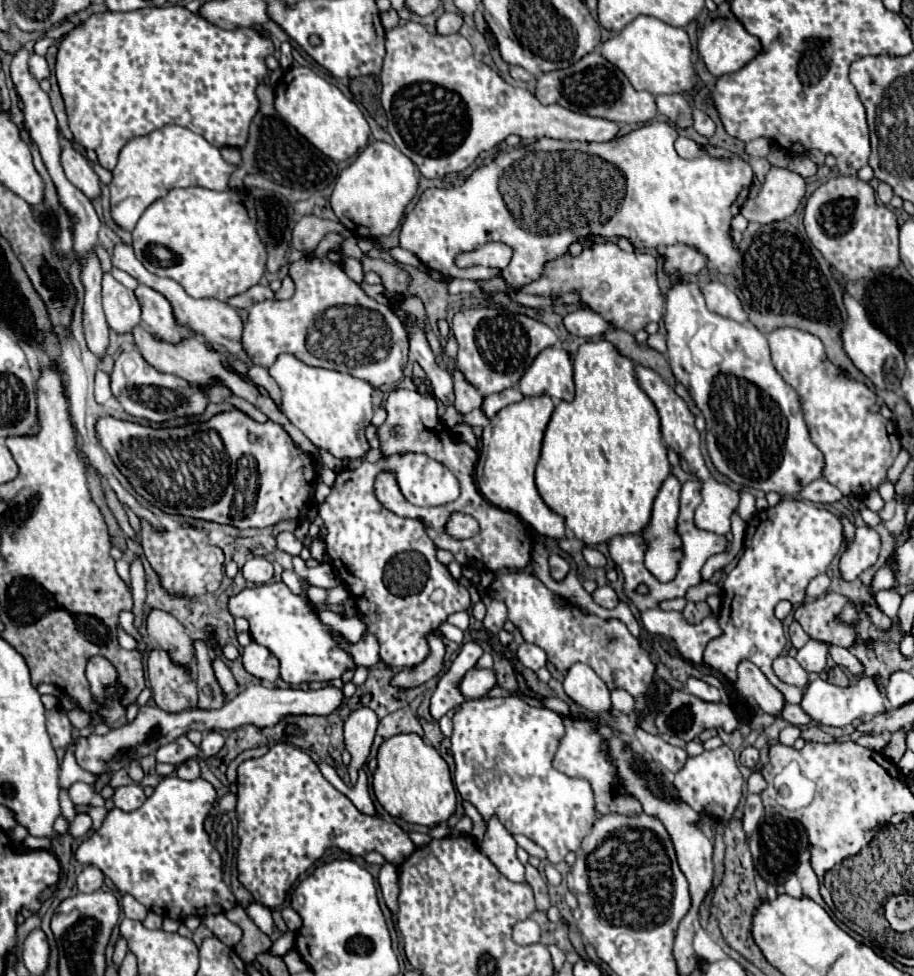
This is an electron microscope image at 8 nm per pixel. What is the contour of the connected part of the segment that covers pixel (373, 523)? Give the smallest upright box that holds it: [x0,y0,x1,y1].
[319,454,471,668]

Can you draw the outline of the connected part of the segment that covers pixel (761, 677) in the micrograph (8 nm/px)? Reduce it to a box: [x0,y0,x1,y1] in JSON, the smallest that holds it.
[735,662,787,718]

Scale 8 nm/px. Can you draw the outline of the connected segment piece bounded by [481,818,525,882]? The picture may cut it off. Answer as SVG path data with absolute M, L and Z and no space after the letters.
M491 818L487 822L481 850L489 856L489 860L499 868L501 874L505 874L513 882L523 882L525 868L515 856L517 844L515 844L513 836L505 830L505 826L501 826L501 822L497 822L497 818Z

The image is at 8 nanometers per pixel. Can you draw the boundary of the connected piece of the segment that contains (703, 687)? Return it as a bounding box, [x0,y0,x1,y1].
[687,676,721,702]

